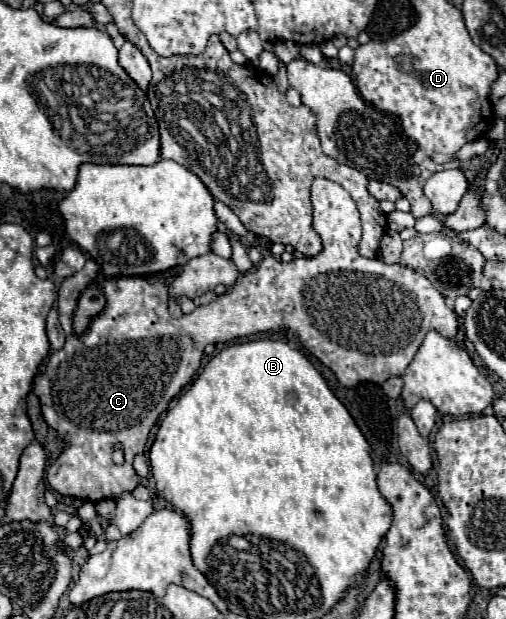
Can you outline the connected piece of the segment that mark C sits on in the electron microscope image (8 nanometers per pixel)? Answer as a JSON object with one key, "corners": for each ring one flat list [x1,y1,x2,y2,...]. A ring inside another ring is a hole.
{"corners":[[315,178,311,186,311,202,313,228,323,238,321,254,291,262,281,262,273,256,267,256,253,270,245,272,243,278,239,278,229,288,229,292,217,296,207,306,195,308,195,312,191,314,183,314,181,318,171,318,171,314,167,312,165,284,151,282,139,276,107,278,101,274,99,266,93,260,89,260,81,272,63,280,57,304,59,322,65,330,67,340,61,350,49,354,47,366,41,374,37,374,33,382,33,392,41,400,41,410,47,424,57,430,63,442,67,442,67,448,47,470,47,482,55,492,93,504,117,498,123,492,133,492,139,484,139,476,133,470,133,458,137,454,143,454,149,432,161,412,167,410,169,402,197,374,203,358,203,348,207,344,225,344,263,332,291,330,315,358,319,358,327,368,333,370,341,386,353,388,365,381,383,384,391,376,403,376,429,330,435,330,445,338,455,338,459,330,459,316,453,308,445,304,445,296,423,274,401,264,389,266,379,258,363,258,357,252,361,240,359,210,353,198,337,182,331,182,327,178],[91,284,97,284,103,290,107,304,105,310,91,320,89,330,77,336,71,326,73,312,81,292],[117,442,123,444,125,450,123,466,115,466,111,460,111,450]]}

